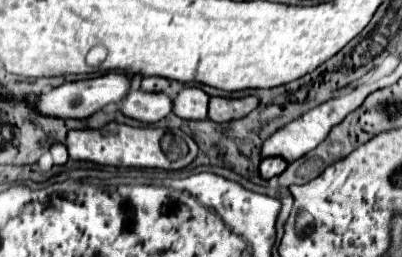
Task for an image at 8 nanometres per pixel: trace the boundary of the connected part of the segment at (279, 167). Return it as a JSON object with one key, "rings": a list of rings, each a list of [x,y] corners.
{"rings":[[[268,157],[260,163],[260,177],[262,179],[272,179],[272,177],[280,175],[286,167],[288,167],[288,163],[282,161],[282,157]]]}

